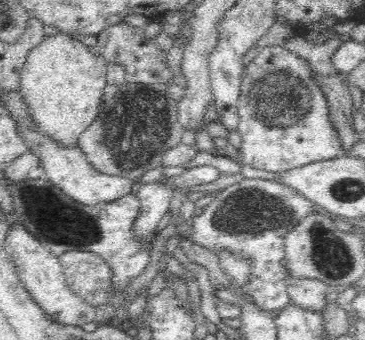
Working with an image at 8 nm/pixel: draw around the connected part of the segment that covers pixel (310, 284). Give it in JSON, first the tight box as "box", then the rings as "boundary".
{"box":[286,273,330,313],"boundary":[[[286,273],[286,291],[291,304],[321,313],[327,306],[326,296],[330,288],[323,281]]]}

